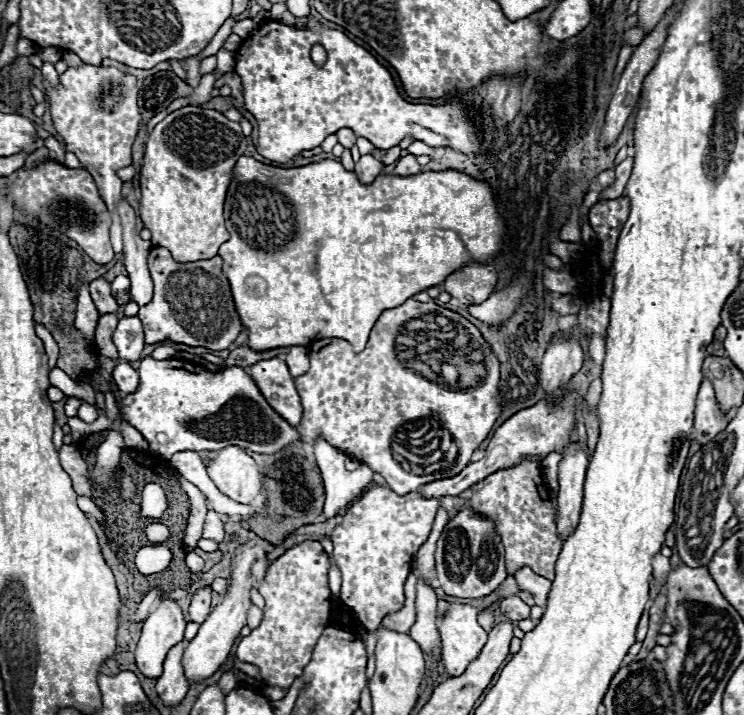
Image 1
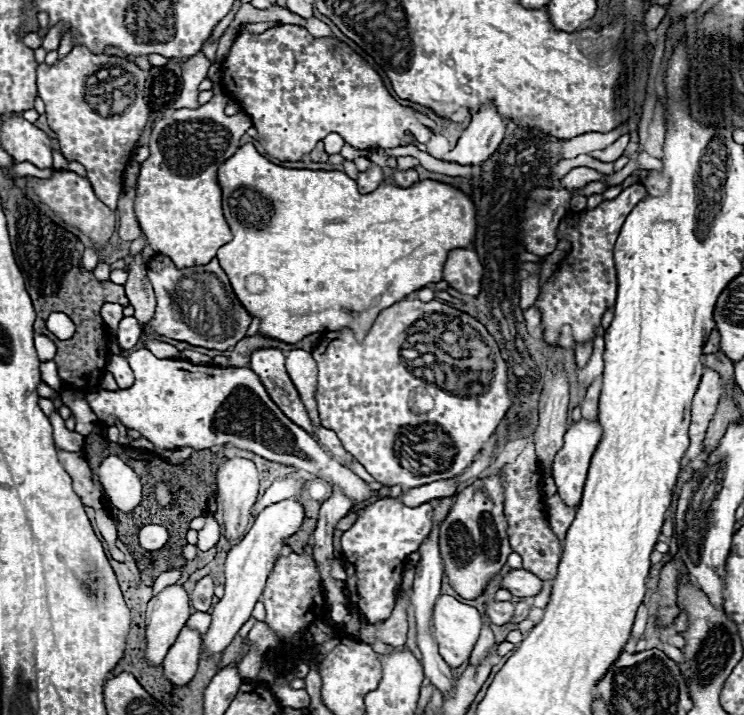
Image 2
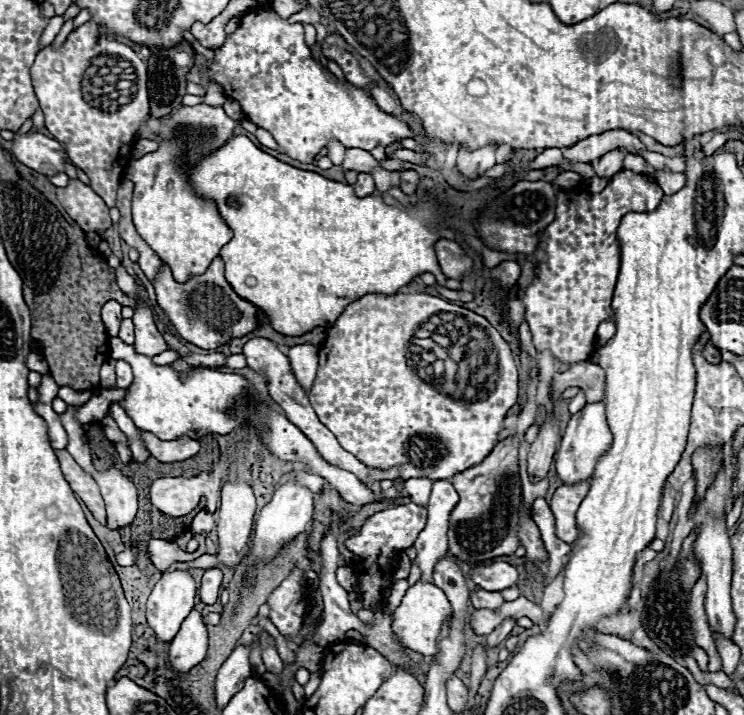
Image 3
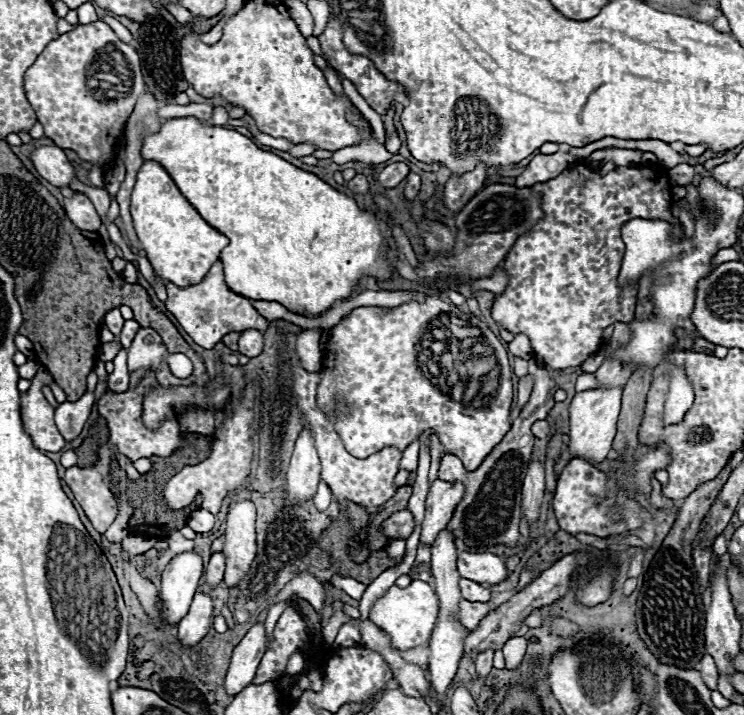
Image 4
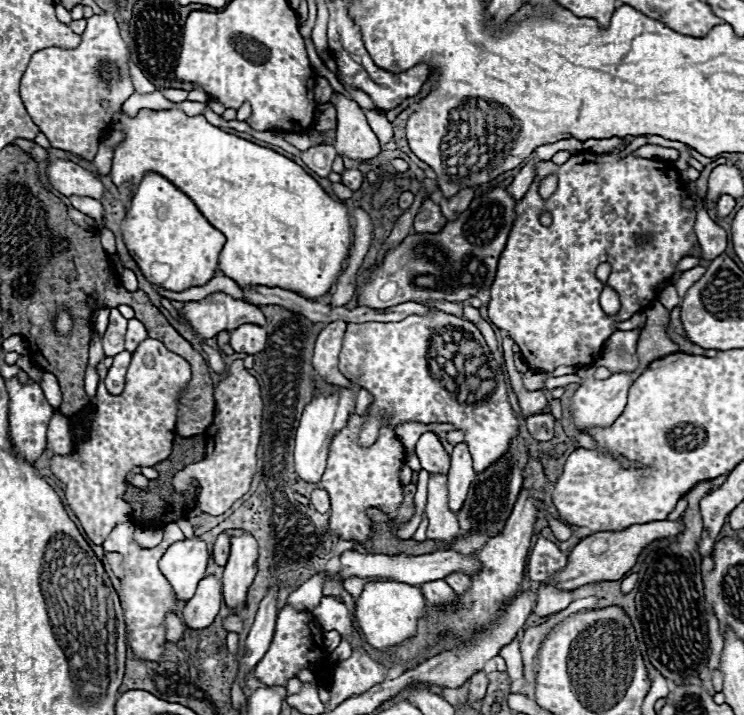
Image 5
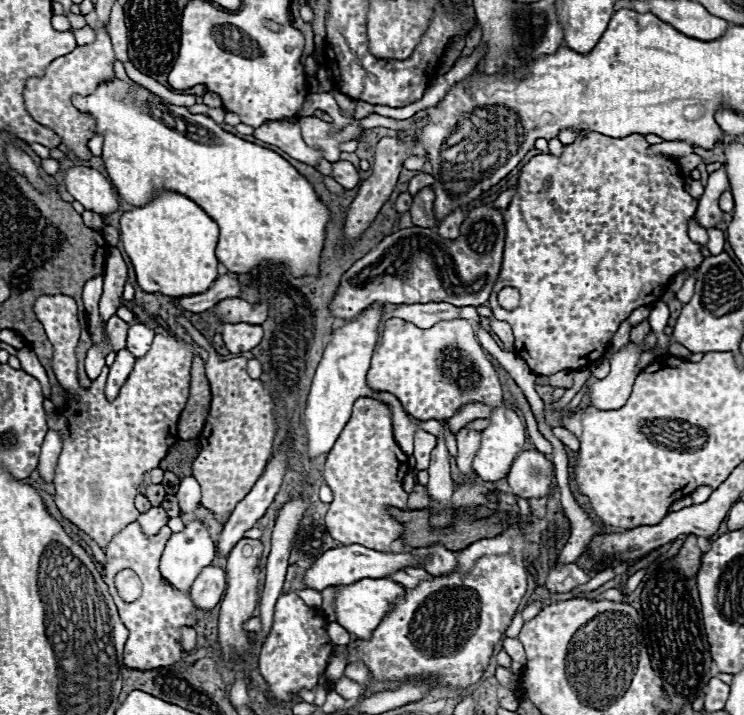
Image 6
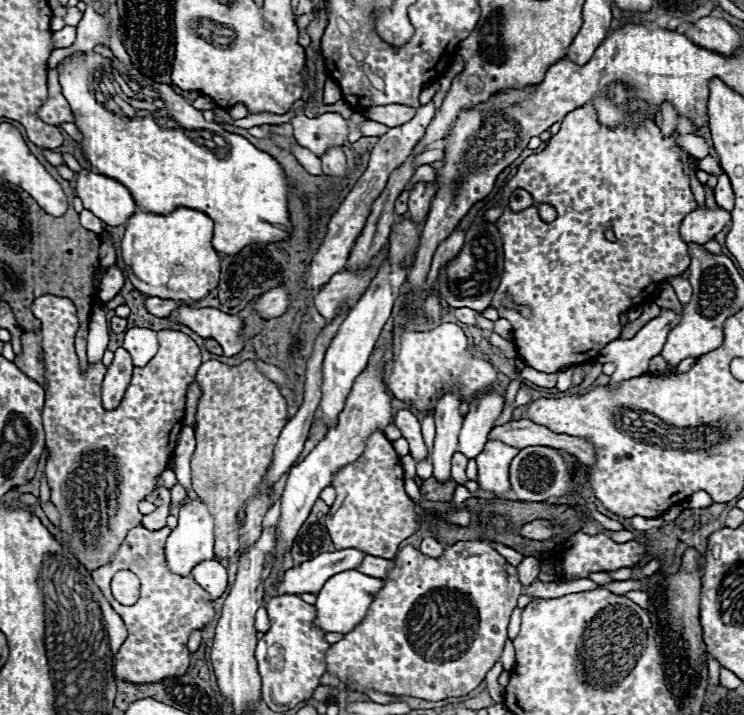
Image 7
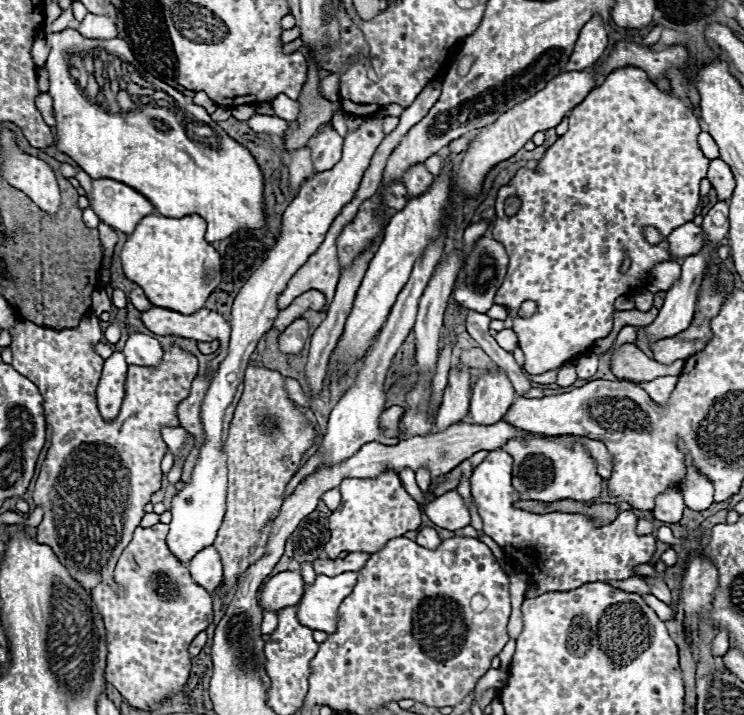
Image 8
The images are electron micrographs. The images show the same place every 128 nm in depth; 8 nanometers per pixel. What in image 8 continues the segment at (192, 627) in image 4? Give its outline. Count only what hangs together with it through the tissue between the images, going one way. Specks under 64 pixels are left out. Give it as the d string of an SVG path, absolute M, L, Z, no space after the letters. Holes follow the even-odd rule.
M212 546L198 552L188 562L188 568L194 582L206 588L208 592L216 592L216 588L222 584L222 562L220 562L218 552Z

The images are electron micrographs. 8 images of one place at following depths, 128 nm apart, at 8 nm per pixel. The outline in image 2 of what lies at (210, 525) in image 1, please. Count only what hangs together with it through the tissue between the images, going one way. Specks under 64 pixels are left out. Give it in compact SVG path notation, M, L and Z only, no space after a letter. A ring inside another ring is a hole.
M206 516L206 524L198 532L198 544L196 544L198 550L210 550L210 548L214 548L220 538L222 538L220 524L214 520L214 516Z

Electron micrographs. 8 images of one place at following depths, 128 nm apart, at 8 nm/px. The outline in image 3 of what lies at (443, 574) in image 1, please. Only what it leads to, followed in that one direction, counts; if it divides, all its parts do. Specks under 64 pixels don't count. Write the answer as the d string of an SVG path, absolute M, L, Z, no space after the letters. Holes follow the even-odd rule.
M506 438L498 442L498 446L484 458L482 464L456 474L452 478L452 484L460 494L460 502L450 514L448 554L468 564L480 564L480 560L514 554L518 548L514 528L518 524L518 504L522 492L518 476L518 438Z

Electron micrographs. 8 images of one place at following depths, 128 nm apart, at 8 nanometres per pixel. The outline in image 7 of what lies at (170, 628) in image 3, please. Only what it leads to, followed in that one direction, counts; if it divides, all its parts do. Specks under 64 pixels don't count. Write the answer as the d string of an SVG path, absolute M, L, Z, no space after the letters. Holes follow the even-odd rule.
M190 500L180 506L178 526L166 540L166 564L178 576L190 576L192 568L204 560L214 558L214 520L202 500Z

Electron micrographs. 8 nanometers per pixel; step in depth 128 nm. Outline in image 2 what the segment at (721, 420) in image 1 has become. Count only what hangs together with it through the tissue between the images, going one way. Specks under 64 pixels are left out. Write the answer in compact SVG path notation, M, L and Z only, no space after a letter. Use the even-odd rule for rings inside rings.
M704 368L702 382L700 382L692 402L689 428L690 448L686 452L688 460L694 460L700 454L702 442L706 438L708 422L712 420L712 414L716 410L716 404L718 404L722 392L724 392L724 388L722 388L722 380L720 380L718 372L710 370L710 368Z

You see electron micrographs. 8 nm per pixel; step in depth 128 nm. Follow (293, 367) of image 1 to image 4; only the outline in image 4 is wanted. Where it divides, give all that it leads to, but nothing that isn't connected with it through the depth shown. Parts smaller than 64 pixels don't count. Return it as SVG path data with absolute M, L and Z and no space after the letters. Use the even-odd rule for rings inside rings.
M320 328L314 330L304 330L302 334L298 334L296 338L296 352L300 356L300 364L304 370L308 372L318 372L320 370L320 346L318 346L318 338L320 338Z

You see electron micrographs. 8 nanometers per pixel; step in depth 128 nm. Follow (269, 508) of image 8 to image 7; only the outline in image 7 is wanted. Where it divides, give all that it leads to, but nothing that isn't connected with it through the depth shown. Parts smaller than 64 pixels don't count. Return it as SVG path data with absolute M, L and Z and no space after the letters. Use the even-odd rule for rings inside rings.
M208 360L198 368L196 382L202 388L202 398L198 400L196 410L196 452L192 456L192 490L208 504L208 510L214 518L214 534L216 534L216 546L214 554L218 558L236 560L252 542L260 538L260 522L264 514L270 508L270 496L272 492L258 494L254 500L248 502L246 518L242 528L236 530L236 510L256 494L260 488L260 482L272 462L272 450L276 446L276 440L280 436L280 430L286 424L286 400L278 392L276 384L270 382L266 376L262 376L252 360L244 360L238 366L228 366L218 360Z

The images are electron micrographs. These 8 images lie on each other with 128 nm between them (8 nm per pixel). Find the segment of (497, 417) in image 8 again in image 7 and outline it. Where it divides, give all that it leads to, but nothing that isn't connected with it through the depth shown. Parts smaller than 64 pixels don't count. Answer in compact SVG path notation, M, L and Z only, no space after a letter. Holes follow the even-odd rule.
M496 390L478 394L470 400L470 412L464 416L464 424L458 434L458 452L462 452L466 458L476 458L484 450L488 432L494 428L494 422L500 416L502 406L504 398Z

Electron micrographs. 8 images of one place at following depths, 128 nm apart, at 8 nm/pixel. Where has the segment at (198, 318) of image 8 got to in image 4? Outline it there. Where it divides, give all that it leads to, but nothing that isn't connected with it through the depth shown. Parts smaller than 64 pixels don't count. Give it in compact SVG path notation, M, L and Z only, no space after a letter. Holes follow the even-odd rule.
M244 330L240 334L240 340L238 340L238 352L248 356L248 358L256 358L258 354L261 354L264 348L264 337L262 332L258 330Z

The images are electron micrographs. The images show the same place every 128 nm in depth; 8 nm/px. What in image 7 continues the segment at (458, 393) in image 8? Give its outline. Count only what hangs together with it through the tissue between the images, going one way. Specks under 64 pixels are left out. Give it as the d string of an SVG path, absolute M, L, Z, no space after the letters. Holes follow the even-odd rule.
M446 394L438 400L434 408L436 438L432 450L432 466L434 466L432 476L442 484L450 480L450 460L458 448L458 432L462 428L462 416L458 410L460 404L462 400L458 400L458 396Z

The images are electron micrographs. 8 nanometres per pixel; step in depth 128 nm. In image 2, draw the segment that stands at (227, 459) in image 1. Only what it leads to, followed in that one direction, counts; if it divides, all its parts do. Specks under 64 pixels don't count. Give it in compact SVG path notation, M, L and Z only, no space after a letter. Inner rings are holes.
M228 458L216 472L216 498L224 506L224 536L240 538L246 532L250 508L258 496L258 470L248 458Z

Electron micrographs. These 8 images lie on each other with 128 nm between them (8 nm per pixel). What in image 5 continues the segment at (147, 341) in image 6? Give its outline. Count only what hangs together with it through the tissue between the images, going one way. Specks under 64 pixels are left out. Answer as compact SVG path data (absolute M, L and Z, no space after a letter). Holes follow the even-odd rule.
M136 318L128 320L128 332L126 332L126 350L128 350L128 352L134 352L134 350L138 348L138 344L140 344L142 340L146 340L146 338L148 338L148 332L146 332L144 324L142 324L142 322L138 322Z

